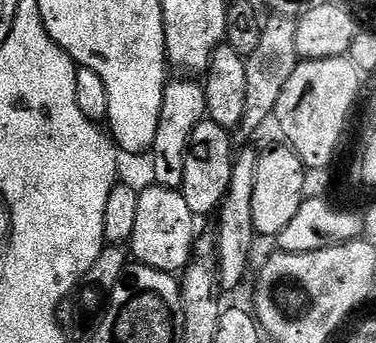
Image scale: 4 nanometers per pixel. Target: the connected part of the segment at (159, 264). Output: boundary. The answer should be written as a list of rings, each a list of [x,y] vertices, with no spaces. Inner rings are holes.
[[[150,185],[139,191],[139,200],[137,201],[137,221],[134,222],[133,233],[129,240],[129,251],[136,264],[144,267],[152,267],[158,271],[168,273],[182,272],[183,268],[191,261],[191,252],[195,250],[195,241],[197,230],[195,223],[197,216],[185,205],[185,197],[182,190],[171,190],[158,185]]]

